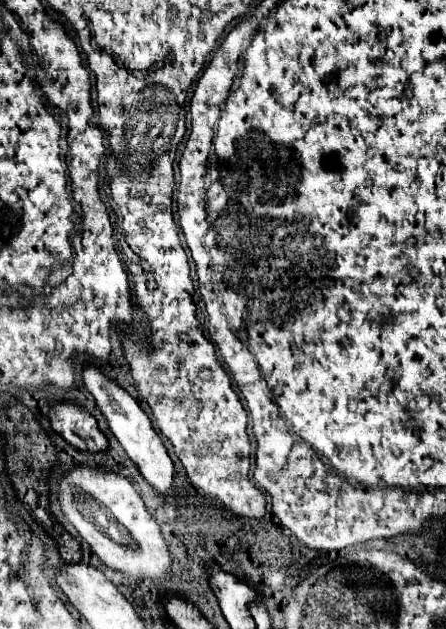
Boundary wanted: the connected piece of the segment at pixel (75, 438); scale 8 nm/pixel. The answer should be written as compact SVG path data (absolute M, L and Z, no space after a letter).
M62 402L50 410L52 428L80 452L100 454L108 450L108 438L98 430L96 418L74 402Z

